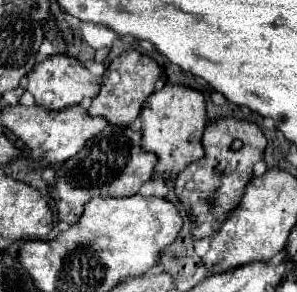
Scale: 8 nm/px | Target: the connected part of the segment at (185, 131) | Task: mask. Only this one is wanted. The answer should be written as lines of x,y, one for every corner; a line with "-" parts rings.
164,86
144,102
140,122
142,150
154,152
158,156
158,164
152,172
154,180
162,178
166,182
172,182
188,164
204,158
202,132
206,128
206,102
200,92
184,86

